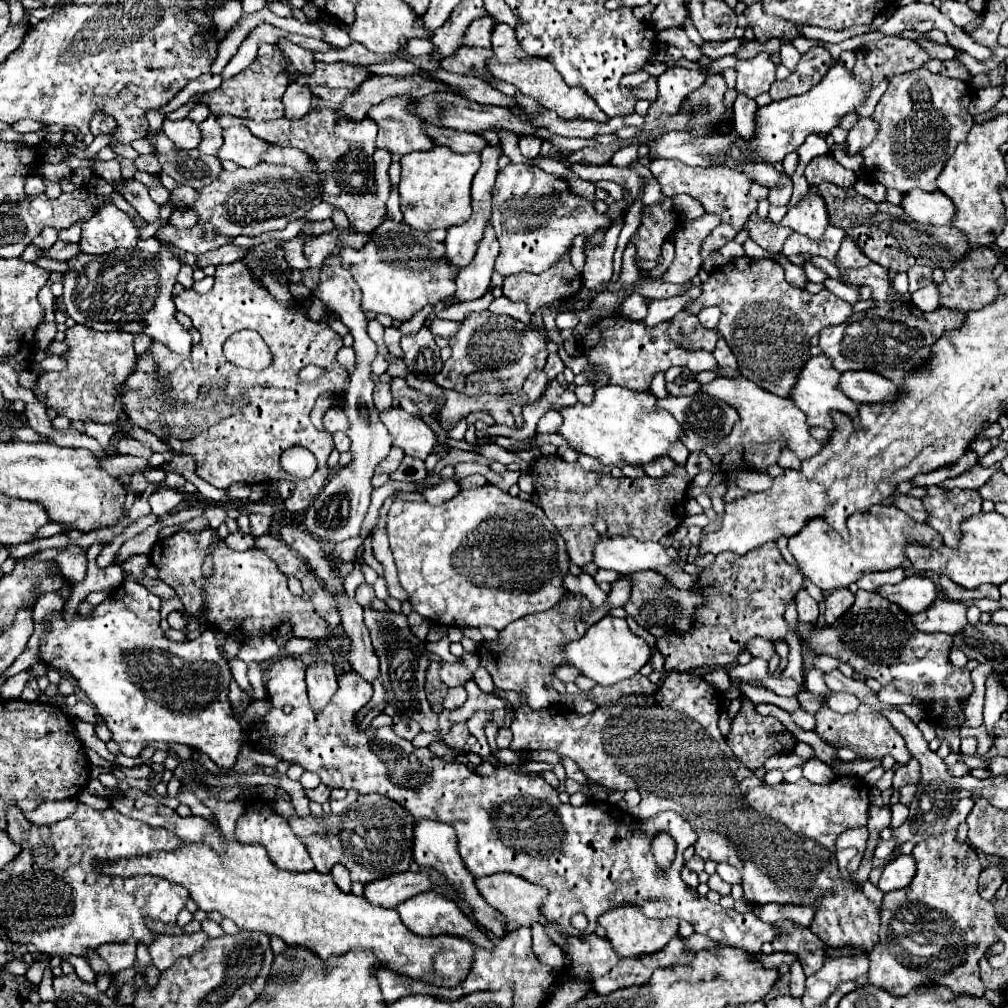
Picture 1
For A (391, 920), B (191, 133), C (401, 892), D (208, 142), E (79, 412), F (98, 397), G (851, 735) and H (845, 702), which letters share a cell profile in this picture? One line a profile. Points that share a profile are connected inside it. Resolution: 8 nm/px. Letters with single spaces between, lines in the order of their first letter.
A
B
C
D
E F
G
H

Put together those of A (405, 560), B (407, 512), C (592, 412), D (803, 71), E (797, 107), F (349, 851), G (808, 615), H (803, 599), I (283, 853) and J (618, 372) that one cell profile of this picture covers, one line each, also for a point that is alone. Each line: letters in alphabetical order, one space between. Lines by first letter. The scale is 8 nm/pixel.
A B
C
D
E
F
G H
I
J

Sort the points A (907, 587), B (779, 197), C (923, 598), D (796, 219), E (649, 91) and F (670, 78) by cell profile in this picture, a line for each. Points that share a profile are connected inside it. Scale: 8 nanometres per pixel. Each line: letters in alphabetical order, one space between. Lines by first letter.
A C
B
D
E
F

